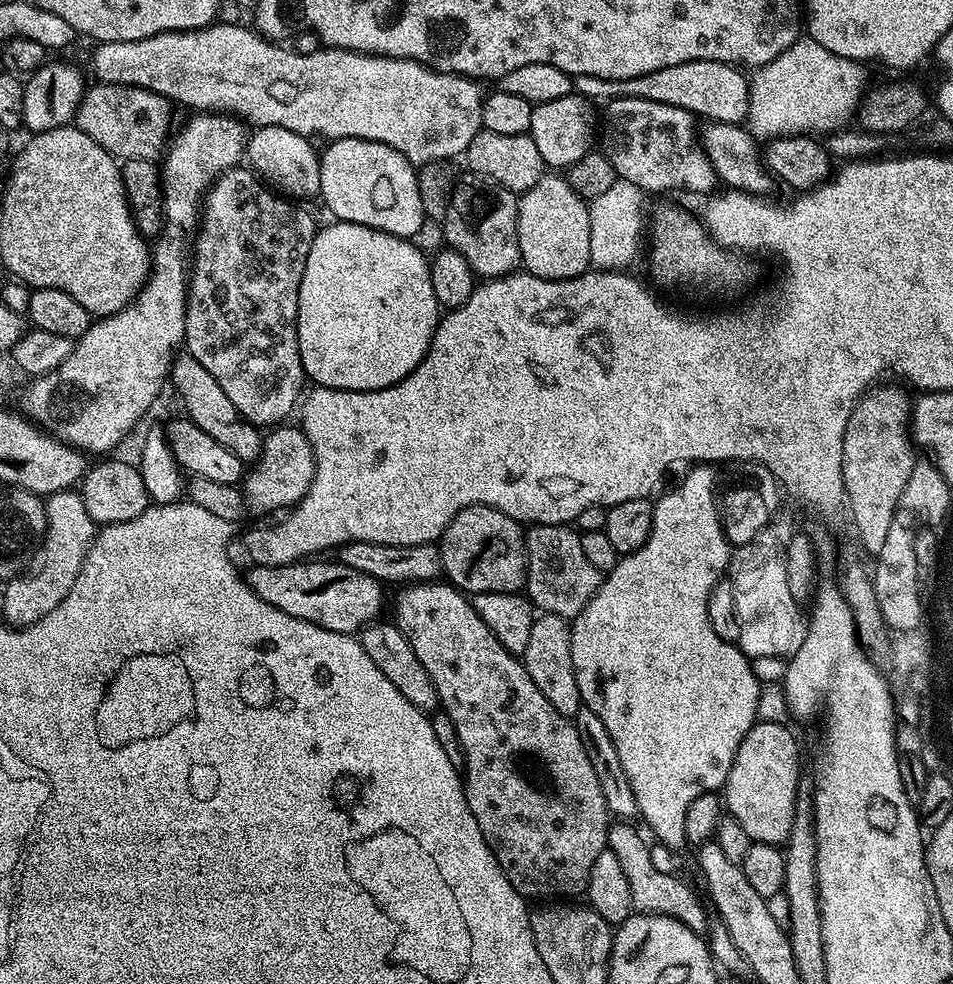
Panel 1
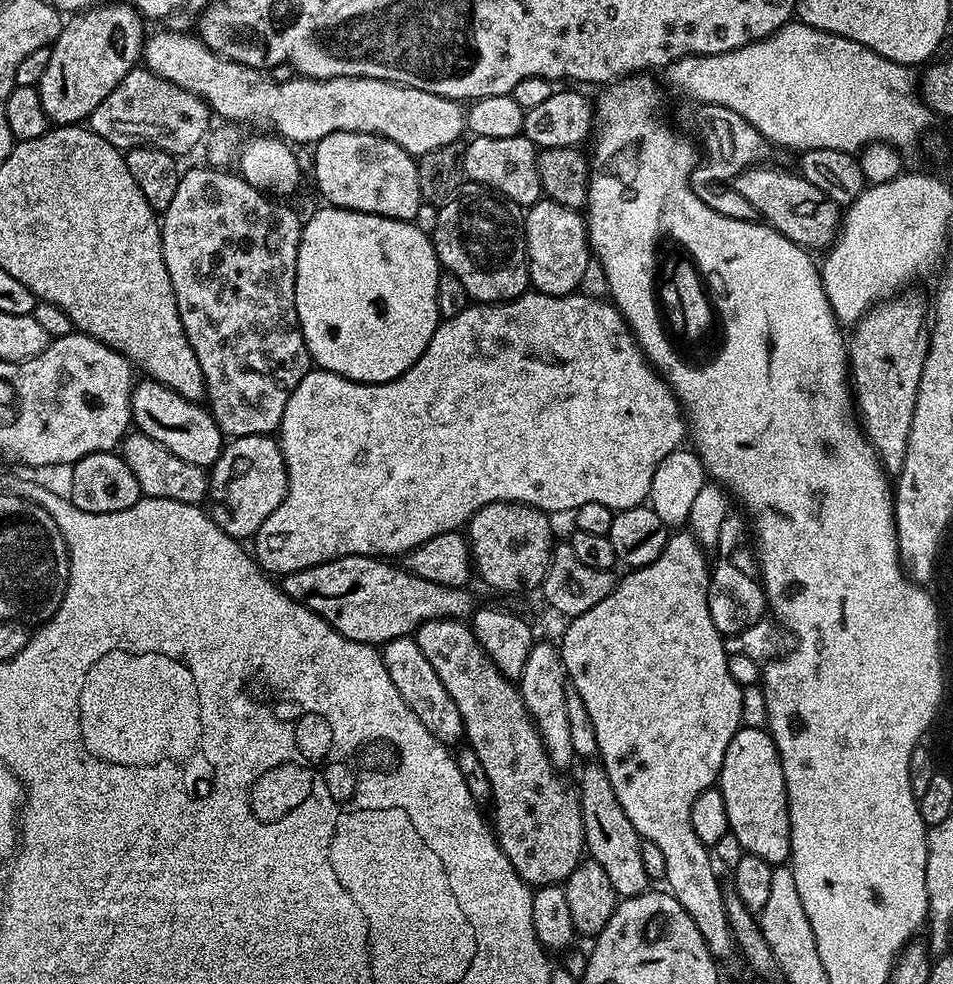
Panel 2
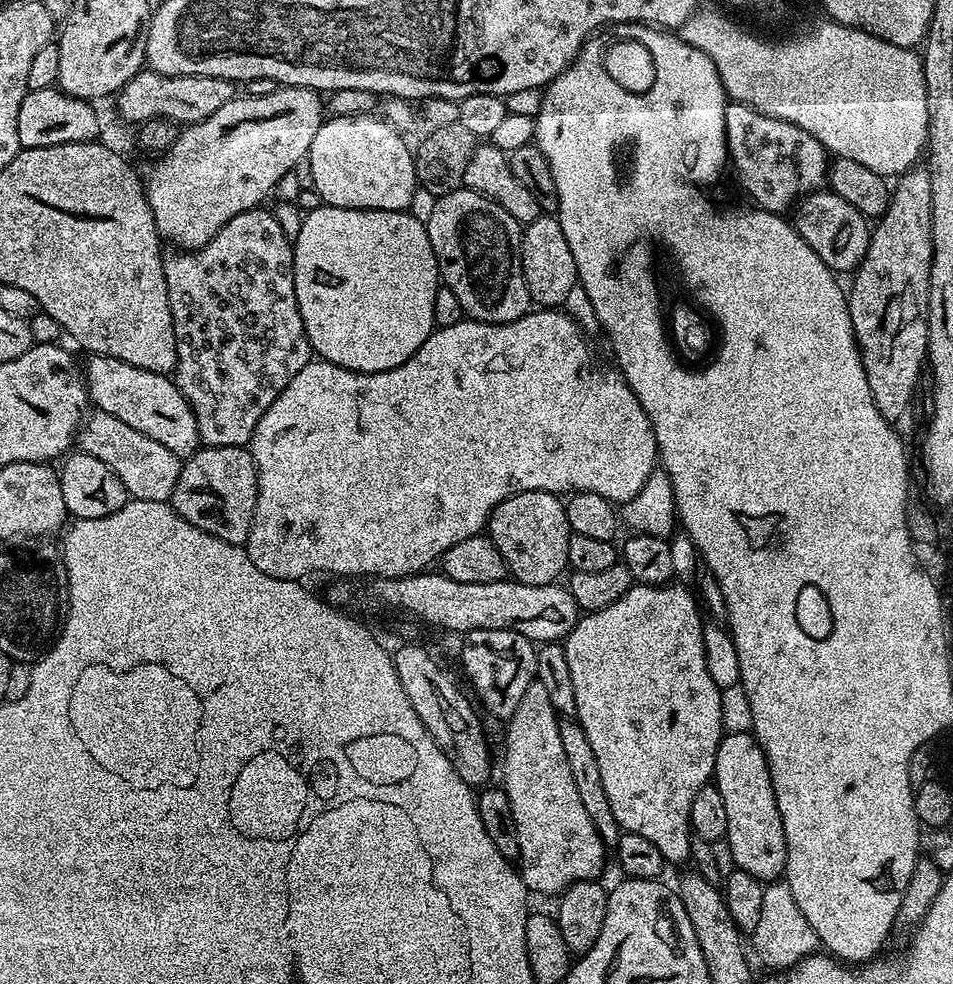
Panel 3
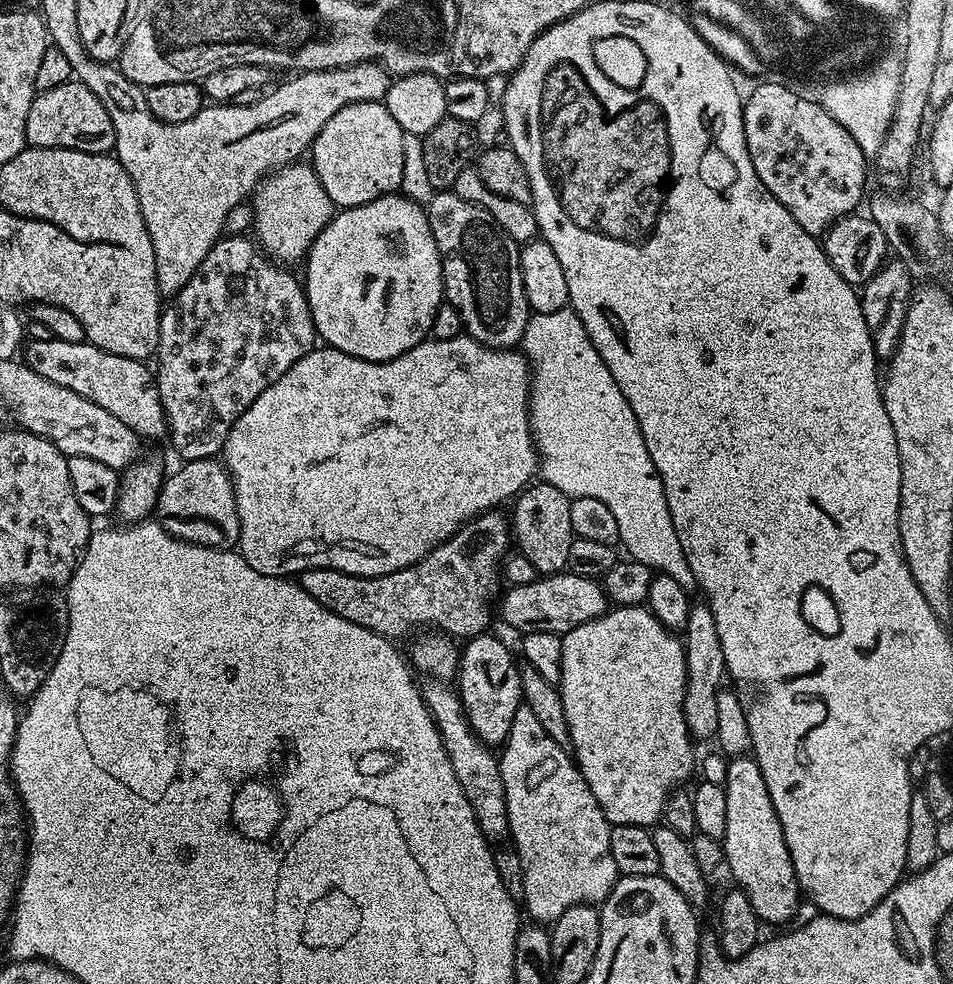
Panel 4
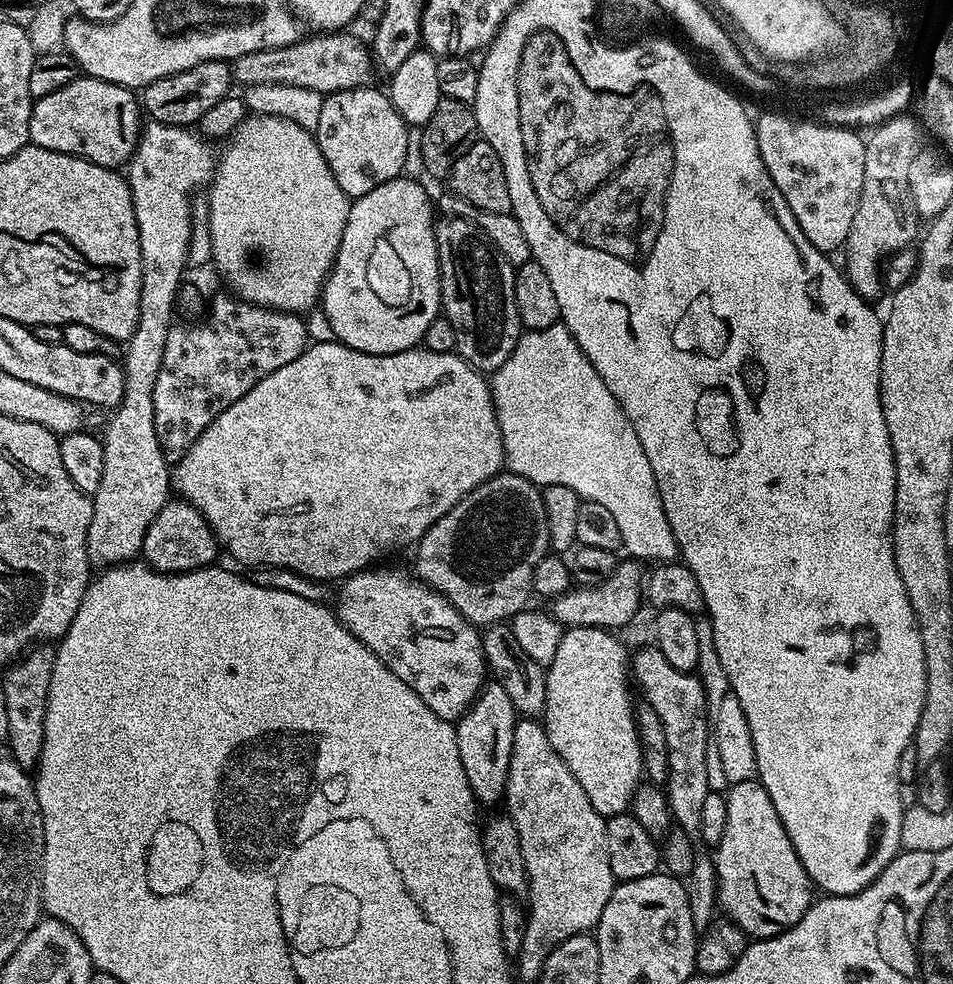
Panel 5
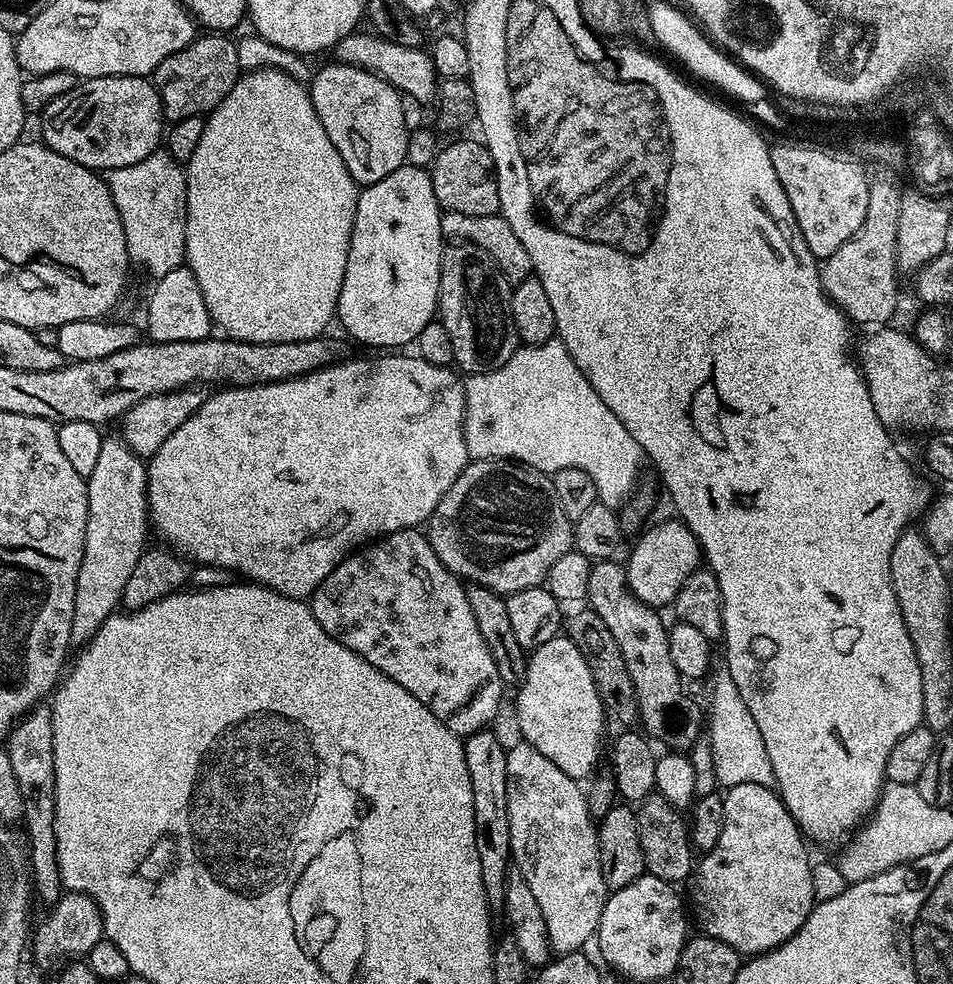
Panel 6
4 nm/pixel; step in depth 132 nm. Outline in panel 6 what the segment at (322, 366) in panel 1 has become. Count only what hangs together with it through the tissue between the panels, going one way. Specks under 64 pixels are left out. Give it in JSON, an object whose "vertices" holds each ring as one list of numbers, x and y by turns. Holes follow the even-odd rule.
{"vertices":[[405,166,394,170,394,174,386,174,386,178,382,178,382,182,374,182,360,188,360,197,354,214,354,226,350,238,350,250,346,258,346,274,342,278,342,290,338,294,338,306,336,307,336,320,349,332,347,335,353,341,356,339,360,344,369,344,372,348,380,348,376,350,400,350,403,349,400,348,403,344,411,345,418,338,418,334,422,334,422,326,429,324,437,315,440,302,440,258,442,255,441,215,440,204,432,199,432,174,427,167]]}

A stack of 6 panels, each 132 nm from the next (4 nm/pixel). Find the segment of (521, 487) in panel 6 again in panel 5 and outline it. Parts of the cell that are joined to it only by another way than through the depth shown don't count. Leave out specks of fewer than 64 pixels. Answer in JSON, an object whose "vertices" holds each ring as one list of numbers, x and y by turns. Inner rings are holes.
{"vertices":[[502,470,470,490,415,545,414,572,428,587,441,592,471,624,487,626,511,621,529,607,533,599,534,566,550,552,550,530,546,522,543,491,513,472]]}

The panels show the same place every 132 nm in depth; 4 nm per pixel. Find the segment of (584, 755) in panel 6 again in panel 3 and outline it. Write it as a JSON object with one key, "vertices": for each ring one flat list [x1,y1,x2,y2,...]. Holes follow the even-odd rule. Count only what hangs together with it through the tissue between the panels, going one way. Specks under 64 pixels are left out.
{"vertices":[[669,582,669,583,666,583,666,584,637,584,637,583,633,583,633,585,632,585,632,588,631,588,631,590,629,590,629,591,628,591,628,592,627,592,627,593,626,593,626,594,622,594,622,598,618,598,618,602,610,602,610,606,606,606,606,607,605,607,605,608,603,608,603,609,602,609,602,610,598,610,598,611,597,611,597,612,590,612,590,613,587,613,587,614,584,614,584,615,581,615,581,617,580,617,580,619,579,619,579,620,577,620,577,621,576,621,576,625,574,625,574,627,572,627,572,631,571,631,571,632,569,632,569,633,568,633,568,635,567,635,567,636,565,636,565,637,564,637,564,639,563,639,563,641,562,641,562,643,563,643,563,645,564,645,564,649,565,649,565,650,566,650,566,663,567,663,567,664,569,664,569,666,570,666,570,682,574,682,574,702,575,702,575,703,576,703,576,715,575,715,575,719,576,719,576,720,577,720,577,721,578,721,578,722,579,722,579,723,580,723,580,725,581,725,581,726,582,726,582,730,583,730,583,731,584,731,584,733,585,733,585,734,586,734,586,738,587,738,587,740,589,740,589,741,590,741,590,746,591,746,591,747,592,747,592,748,593,748,593,749,594,749,594,758,598,758,598,770,599,770,599,771,600,771,600,773,602,773,602,786,603,786,603,787,604,787,604,789,605,789,605,790,606,790,606,798,607,798,607,800,609,800,609,801,610,801,610,810,614,810,614,818,615,818,615,819,616,819,616,825,618,825,618,826,619,826,619,827,620,827,620,828,621,828,621,829,622,829,622,830,623,830,623,831,624,831,624,832,633,832,633,833,634,833,634,834,642,834,642,838,650,838,650,842,654,842,654,846,658,846,658,850,659,850,659,851,660,851,660,852,661,852,661,853,662,853,662,855,664,855,664,858,665,858,665,861,667,861,667,863,668,863,668,864,669,864,669,865,672,865,672,864,680,864,680,863,682,863,682,862,683,862,683,860,685,860,685,861,687,861,687,860,688,860,688,859,689,859,689,857,691,857,691,855,692,855,692,842,693,842,693,839,694,839,694,837,693,837,693,835,692,835,692,827,691,827,691,826,690,826,690,825,689,825,689,824,688,824,688,823,689,823,689,822,690,822,690,805,692,805,692,804,693,804,693,803,694,803,694,794,698,794,698,790,702,790,702,786,706,786,706,785,707,785,707,784,709,784,709,783,710,783,710,781,711,781,711,780,712,780,712,779,713,779,713,776,714,776,714,773,715,773,715,771,716,771,716,755,717,755,717,754,718,754,718,746,719,746,719,745,720,745,720,739,722,739,722,737,724,737,724,736,725,736,725,735,726,735,726,733,725,733,725,731,724,731,724,723,723,723,723,722,722,722,722,698,721,698,721,697,720,697,720,693,721,693,721,691,722,691,722,690,721,690,721,688,720,688,720,687,719,687,719,686,717,686,717,684,716,684,716,683,715,683,715,682,714,682,714,678,710,678,710,670,706,670,706,650,705,650,705,649,704,649,704,626,705,626,705,621,704,621,704,620,703,620,703,619,701,619,701,620,700,620,700,608,699,608,699,606,698,606,698,605,696,605,696,600,695,600,695,598,694,598,694,597,692,597,692,592,691,592,691,591,692,591,692,590,693,590,693,589,692,589,692,588,691,588,691,587,688,587,688,586,685,586,685,585,683,585,683,584,681,584,681,583,679,583,679,582]]}

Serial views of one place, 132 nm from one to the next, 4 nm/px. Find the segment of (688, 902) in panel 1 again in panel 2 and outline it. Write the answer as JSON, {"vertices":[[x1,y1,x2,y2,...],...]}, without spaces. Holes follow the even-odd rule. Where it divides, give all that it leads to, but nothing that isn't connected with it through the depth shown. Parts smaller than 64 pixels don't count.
{"vertices":[[588,762,580,772,580,809,584,822,584,846,587,855,610,878,610,886,614,886,617,897,637,896,649,891,650,881,646,874,646,866,642,863,642,846,638,830,626,818,626,810,618,803,614,794,614,786,610,786,610,778,603,764]]}

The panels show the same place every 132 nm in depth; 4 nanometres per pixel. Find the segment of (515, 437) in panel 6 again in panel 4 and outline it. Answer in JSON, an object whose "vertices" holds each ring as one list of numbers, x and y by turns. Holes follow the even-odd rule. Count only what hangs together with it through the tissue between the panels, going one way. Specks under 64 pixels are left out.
{"vertices":[[571,306,550,314,537,312,529,315,519,347,530,361,528,425,532,427,538,472,543,483,562,490,562,494,569,498,598,498,598,502,603,502,618,521,620,544,631,559,642,562,653,573,674,578,682,590,695,593,694,570,690,570,688,554,682,550,682,542,678,542,678,530,674,530,670,506,666,506,662,478,650,458,650,450,646,450,630,402,626,402,622,390,618,390,618,382,614,382,614,374,610,374,606,362,602,362,602,354,594,350,594,342,590,342,582,318,578,318]]}

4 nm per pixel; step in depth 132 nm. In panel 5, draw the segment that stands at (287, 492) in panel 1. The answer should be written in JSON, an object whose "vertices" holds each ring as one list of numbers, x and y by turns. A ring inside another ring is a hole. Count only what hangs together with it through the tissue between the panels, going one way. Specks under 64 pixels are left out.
{"vertices":[[172,498,162,506,162,510,158,510,154,522,150,522,146,530,142,560,156,572,175,574,215,565,216,555,221,555,221,552,220,541,206,518,188,501]]}

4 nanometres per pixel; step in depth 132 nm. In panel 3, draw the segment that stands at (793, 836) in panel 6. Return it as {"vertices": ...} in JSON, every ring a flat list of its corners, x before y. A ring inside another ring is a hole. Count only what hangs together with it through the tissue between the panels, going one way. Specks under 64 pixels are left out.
{"vertices":[[729,732,720,739,714,783,718,794,722,794,722,799,726,802,726,818,728,819,726,839,730,851,734,854,737,869,746,874,754,874,754,878,762,882,779,881,783,877,786,866,786,834,782,830,782,818,778,814,766,754,751,732]]}

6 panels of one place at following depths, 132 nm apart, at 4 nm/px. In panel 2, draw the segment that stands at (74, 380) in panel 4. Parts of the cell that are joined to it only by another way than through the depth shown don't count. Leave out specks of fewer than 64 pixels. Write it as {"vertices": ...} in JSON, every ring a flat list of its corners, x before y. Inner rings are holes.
{"vertices":[[141,379,135,385,132,398,132,422,139,431,145,432,154,442,166,446,170,454,182,458,182,462,194,462,194,466,205,470,212,464,224,449,226,437,216,425,211,411,203,403,182,398,156,380]]}

